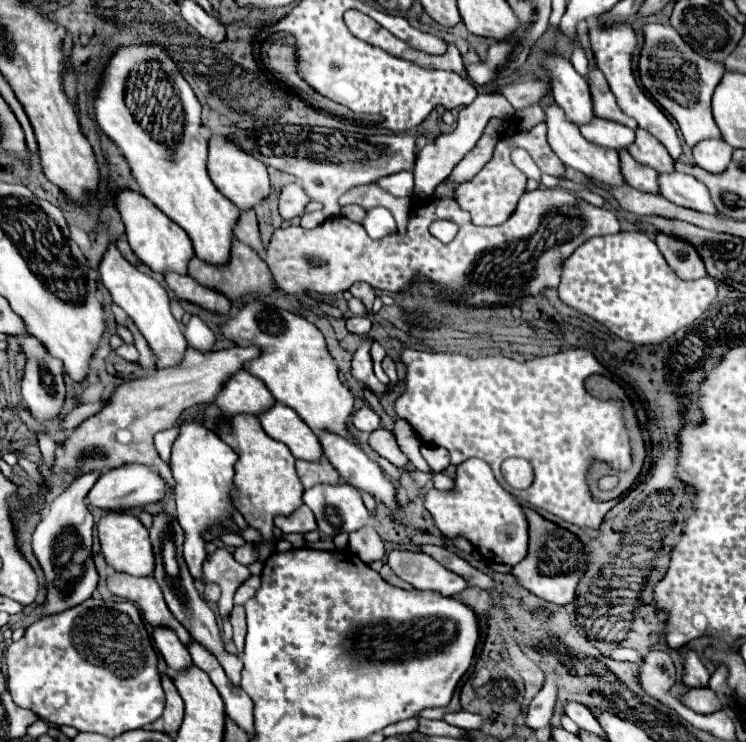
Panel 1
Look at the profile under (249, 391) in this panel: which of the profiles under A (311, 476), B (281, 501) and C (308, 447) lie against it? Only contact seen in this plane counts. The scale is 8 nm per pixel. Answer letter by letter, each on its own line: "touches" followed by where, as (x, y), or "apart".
A: apart
B: touches (234, 414)
C: touches (267, 409)

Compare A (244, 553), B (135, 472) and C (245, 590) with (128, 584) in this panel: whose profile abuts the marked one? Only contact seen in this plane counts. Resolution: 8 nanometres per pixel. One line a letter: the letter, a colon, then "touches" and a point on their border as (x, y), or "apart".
A: apart
B: apart
C: apart

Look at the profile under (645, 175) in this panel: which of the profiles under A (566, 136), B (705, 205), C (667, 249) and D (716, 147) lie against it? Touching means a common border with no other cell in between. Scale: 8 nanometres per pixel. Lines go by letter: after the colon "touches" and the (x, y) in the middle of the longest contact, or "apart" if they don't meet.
A: touches (621, 168)
B: touches (658, 184)
C: apart
D: apart

